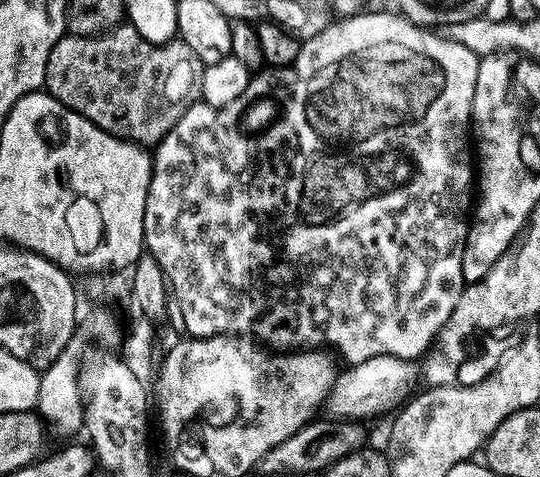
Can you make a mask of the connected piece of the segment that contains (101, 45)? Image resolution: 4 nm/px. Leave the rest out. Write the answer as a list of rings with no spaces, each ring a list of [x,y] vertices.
[[[124,22],[99,36],[63,35],[53,50],[49,50],[45,88],[66,108],[81,114],[101,130],[132,144],[154,146],[165,138],[165,134],[169,134],[169,130],[173,130],[173,126],[177,126],[185,110],[200,99],[199,87],[204,67],[201,58],[189,50],[185,41],[176,38],[168,44],[154,44],[141,38],[130,23]]]

